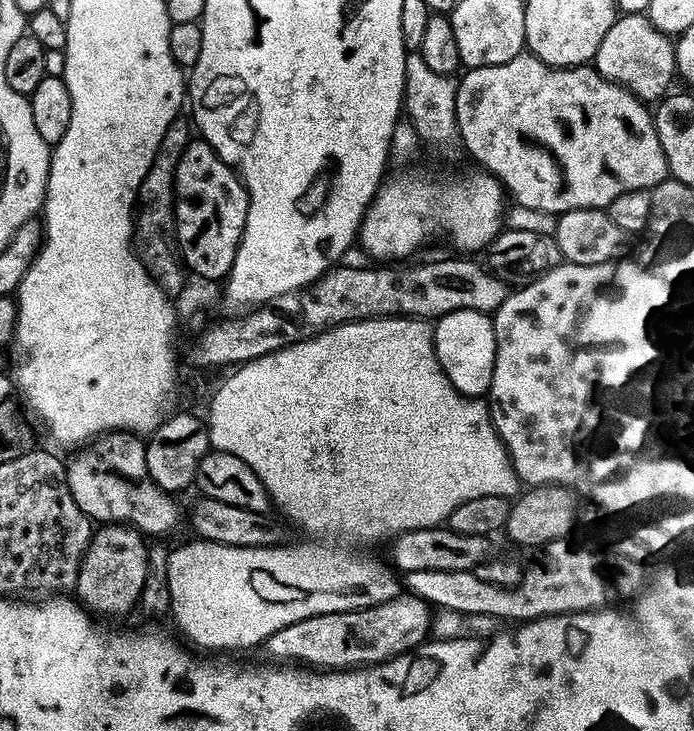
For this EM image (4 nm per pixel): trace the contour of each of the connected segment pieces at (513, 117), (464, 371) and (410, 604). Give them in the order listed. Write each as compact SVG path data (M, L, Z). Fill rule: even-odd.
M521 54L510 58L510 62L502 62L502 66L482 66L481 68L467 69L459 77L457 83L457 112L456 122L459 132L458 140L464 148L477 160L483 171L491 172L500 181L505 193L512 196L516 204L528 206L531 209L548 211L555 214L578 210L579 208L607 209L618 194L626 194L626 190L651 190L658 186L658 182L669 179L666 166L666 154L662 154L662 142L658 142L656 121L653 113L646 109L645 101L639 100L632 92L627 92L621 84L610 82L592 66L578 68L555 68L542 62L537 56Z
M454 310L435 321L432 337L440 369L446 374L446 378L450 378L454 387L464 396L487 397L496 357L496 335L492 316L478 310Z
M398 594L393 600L362 610L318 614L302 622L294 622L270 637L266 642L266 649L268 648L269 654L276 659L273 660L276 662L295 662L312 670L355 670L405 655L413 651L412 648L423 645L429 637L433 619L433 609L422 598L411 594Z

